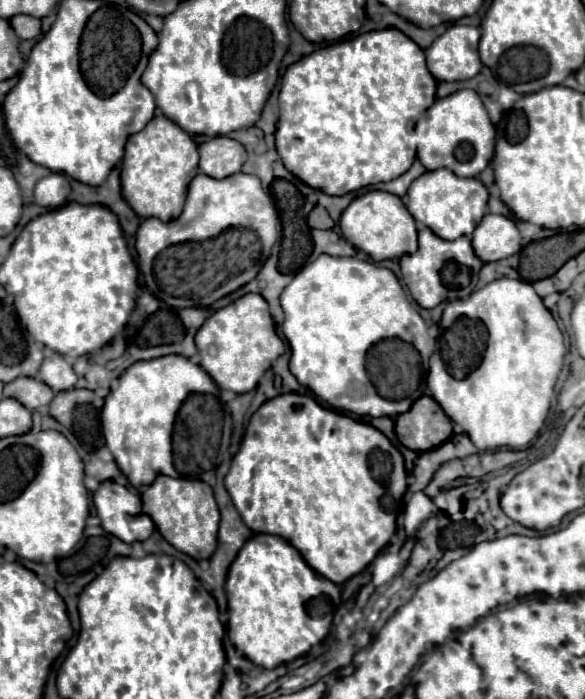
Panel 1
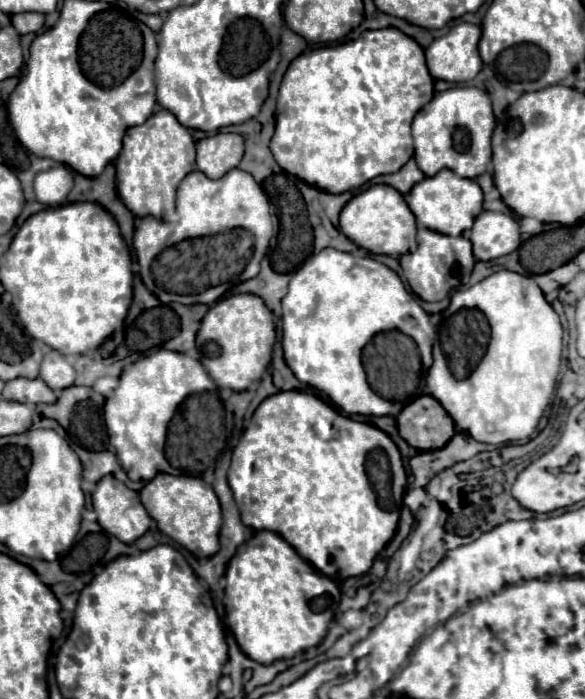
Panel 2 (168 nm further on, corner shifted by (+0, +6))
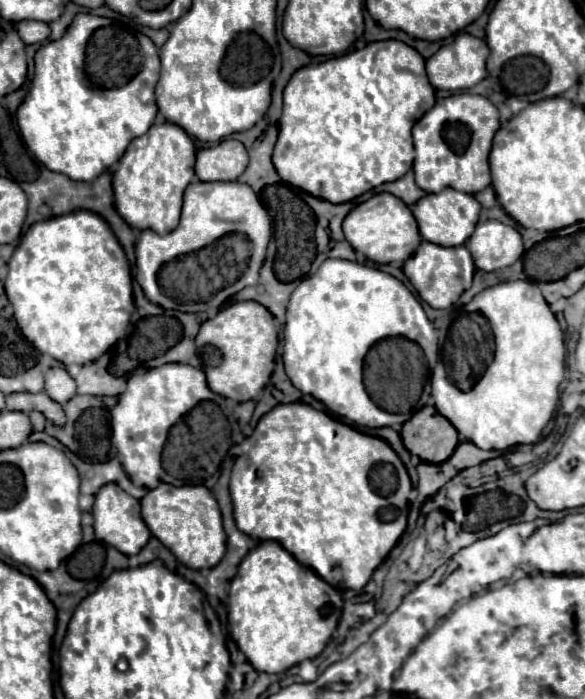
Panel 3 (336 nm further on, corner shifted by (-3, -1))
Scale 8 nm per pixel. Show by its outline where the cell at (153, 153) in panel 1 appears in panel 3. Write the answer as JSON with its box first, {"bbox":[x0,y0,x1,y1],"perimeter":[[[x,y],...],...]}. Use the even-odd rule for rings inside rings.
{"bbox":[114,122,196,234],"perimeter":[[[164,122],[152,126],[144,136],[130,142],[124,156],[114,170],[114,200],[118,214],[138,230],[154,230],[158,234],[168,234],[178,226],[182,194],[186,186],[194,180],[196,146],[192,138],[178,124]]]}

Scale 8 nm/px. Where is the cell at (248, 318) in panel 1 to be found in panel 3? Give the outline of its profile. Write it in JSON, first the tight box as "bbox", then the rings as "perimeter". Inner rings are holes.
{"bbox":[196,302,278,402],"perimeter":[[[234,302],[218,312],[216,318],[206,320],[196,336],[196,352],[202,360],[202,370],[206,372],[206,380],[210,390],[214,390],[220,396],[232,398],[236,402],[246,402],[256,398],[256,394],[268,384],[272,370],[274,370],[274,354],[278,346],[278,332],[276,332],[276,320],[274,316],[258,302]]]}

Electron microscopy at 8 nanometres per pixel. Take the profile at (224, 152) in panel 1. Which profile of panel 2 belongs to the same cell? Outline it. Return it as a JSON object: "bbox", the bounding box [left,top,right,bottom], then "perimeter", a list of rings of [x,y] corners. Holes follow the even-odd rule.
{"bbox":[197,133,243,179],"perimeter":[[[237,133],[205,137],[197,143],[197,169],[209,179],[219,179],[239,165],[243,151],[243,137]]]}

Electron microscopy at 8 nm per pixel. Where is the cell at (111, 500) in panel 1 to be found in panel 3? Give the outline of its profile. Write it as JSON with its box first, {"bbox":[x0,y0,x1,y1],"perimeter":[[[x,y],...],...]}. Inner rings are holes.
{"bbox":[92,484,150,556],"perimeter":[[[106,484],[98,490],[96,502],[92,506],[92,514],[94,514],[96,538],[118,548],[126,556],[138,554],[150,540],[150,530],[142,522],[142,516],[140,516],[140,500],[126,494],[118,484]]]}

